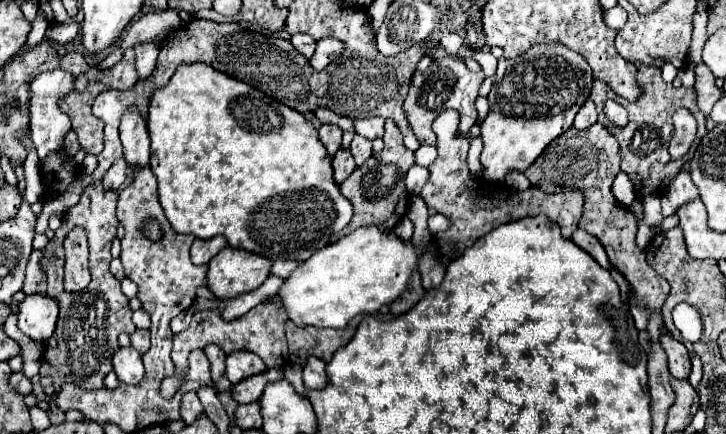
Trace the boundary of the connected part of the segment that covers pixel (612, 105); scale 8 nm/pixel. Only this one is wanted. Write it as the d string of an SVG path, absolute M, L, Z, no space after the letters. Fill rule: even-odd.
M608 100L608 102L604 104L604 112L606 112L606 116L608 116L608 120L610 120L612 124L628 124L626 110L624 110L620 104Z

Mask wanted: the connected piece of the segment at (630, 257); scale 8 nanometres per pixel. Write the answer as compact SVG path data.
M598 122L586 130L566 130L536 158L536 162L526 170L526 178L532 186L540 186L544 192L560 192L560 190L582 190L584 192L584 214L580 220L580 228L590 232L604 246L610 264L630 282L636 290L636 306L630 306L636 328L646 328L648 306L660 310L664 300L670 294L670 286L664 278L660 278L646 262L644 252L636 246L636 218L632 212L618 204L612 194L612 182L620 172L620 146L612 134L608 134Z

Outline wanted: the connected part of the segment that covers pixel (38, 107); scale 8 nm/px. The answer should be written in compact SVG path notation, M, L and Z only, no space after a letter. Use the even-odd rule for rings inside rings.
M64 70L42 72L30 84L30 130L32 130L32 142L36 146L40 160L63 146L66 134L72 127L68 115L56 106L56 98L60 98L60 94L69 94L73 89L74 79L69 72L64 72Z

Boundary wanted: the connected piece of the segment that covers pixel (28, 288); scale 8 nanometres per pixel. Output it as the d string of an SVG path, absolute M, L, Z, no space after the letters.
M34 250L26 266L26 278L22 286L24 294L44 294L46 292L46 276L38 262L40 262L40 250Z

